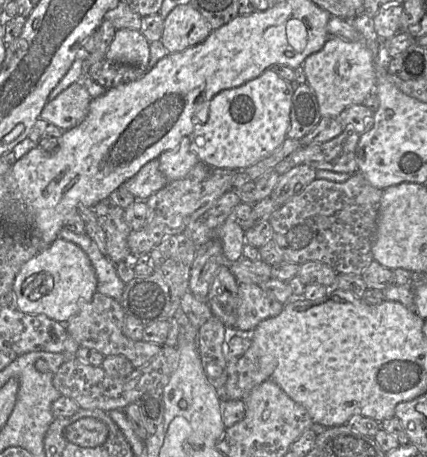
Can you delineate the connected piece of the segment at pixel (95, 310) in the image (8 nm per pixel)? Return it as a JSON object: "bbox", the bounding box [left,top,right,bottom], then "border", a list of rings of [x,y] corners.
{"bbox":[66,292,161,368],"border":[[[95,292],[90,301],[84,303],[79,311],[66,323],[68,336],[71,336],[80,346],[94,349],[104,356],[123,355],[134,368],[142,367],[156,356],[161,346],[145,341],[133,341],[123,333],[123,322],[126,314],[118,300]]]}

